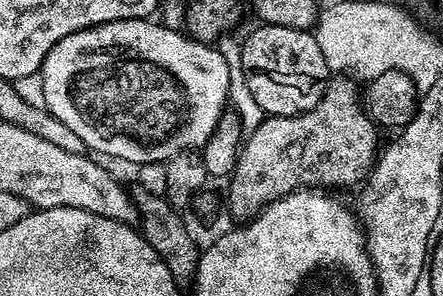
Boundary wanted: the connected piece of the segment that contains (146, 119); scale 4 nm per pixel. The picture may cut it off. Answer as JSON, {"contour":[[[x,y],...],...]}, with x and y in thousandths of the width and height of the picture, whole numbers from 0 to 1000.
{"contour":[[[284,61],[176,101],[147,122],[102,189],[93,247],[104,372],[147,432],[174,446],[190,497],[217,507],[217,524],[244,520],[302,554],[375,554],[395,520],[460,497],[515,355],[519,243],[506,186],[485,166],[483,152],[442,142],[420,111],[402,115],[327,61]]]}

